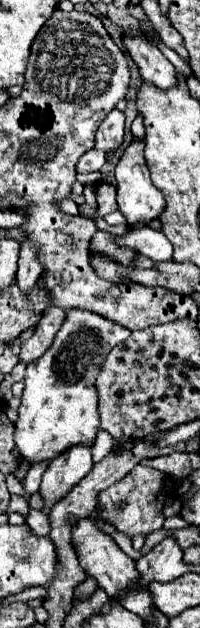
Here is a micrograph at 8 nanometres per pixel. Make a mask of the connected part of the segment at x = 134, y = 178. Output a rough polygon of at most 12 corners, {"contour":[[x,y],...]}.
{"contour":[[144,142],[116,166],[118,210],[130,228],[152,222],[164,196],[150,180]]}

